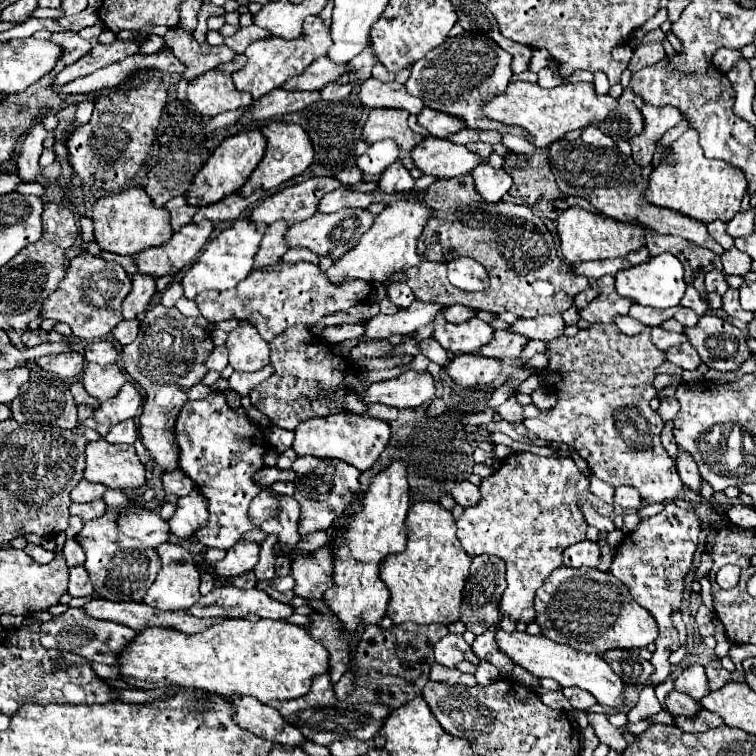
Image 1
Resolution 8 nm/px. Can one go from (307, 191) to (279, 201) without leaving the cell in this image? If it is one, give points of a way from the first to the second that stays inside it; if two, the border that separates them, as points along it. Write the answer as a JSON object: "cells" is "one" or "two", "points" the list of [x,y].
{"cells":"one","points":[[287,193]]}

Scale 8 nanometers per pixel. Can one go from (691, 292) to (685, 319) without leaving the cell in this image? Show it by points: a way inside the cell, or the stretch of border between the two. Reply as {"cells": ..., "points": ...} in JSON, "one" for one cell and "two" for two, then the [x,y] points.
{"cells":"two","points":[[679,305],[682,305],[686,308],[691,308],[696,314],[698,314],[698,316],[701,317]]}

